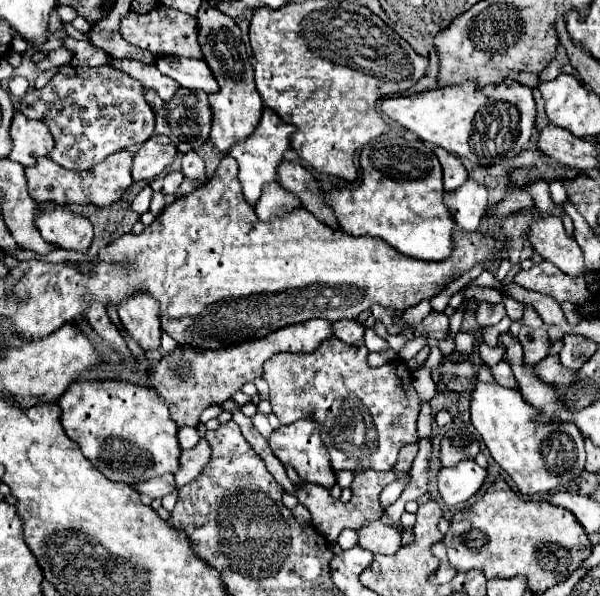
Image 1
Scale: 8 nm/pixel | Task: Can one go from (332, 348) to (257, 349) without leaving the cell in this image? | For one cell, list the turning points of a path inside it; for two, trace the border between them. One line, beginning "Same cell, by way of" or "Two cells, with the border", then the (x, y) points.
Two cells, with the border (262, 377), (263, 365), (267, 359), (284, 352), (308, 353), (315, 351), (325, 339), (333, 336)

